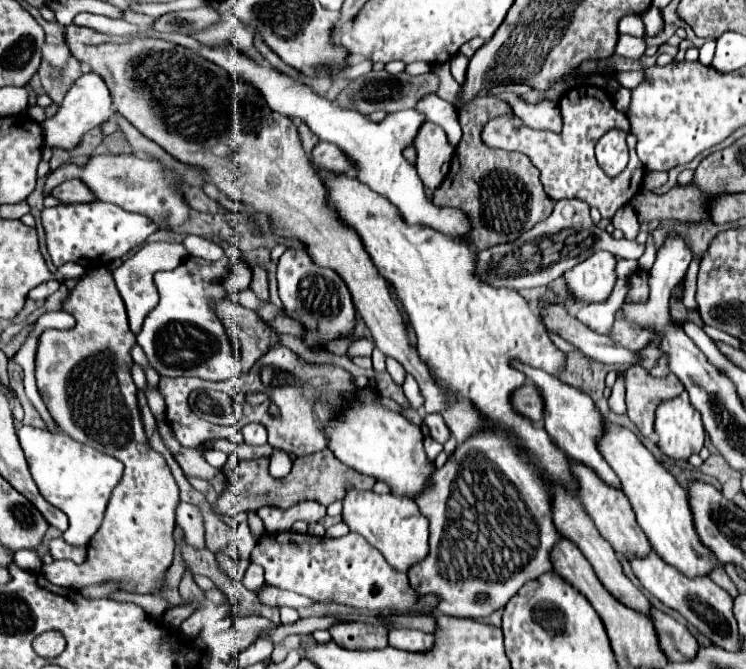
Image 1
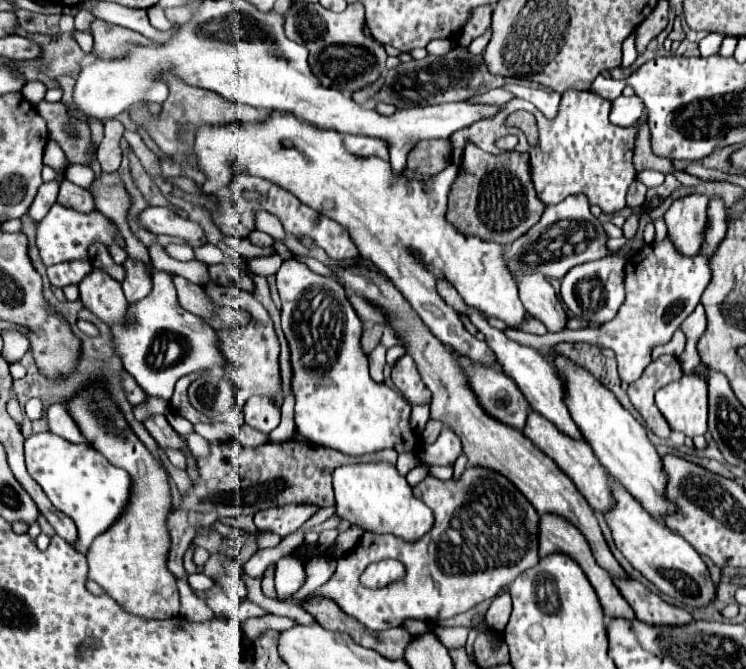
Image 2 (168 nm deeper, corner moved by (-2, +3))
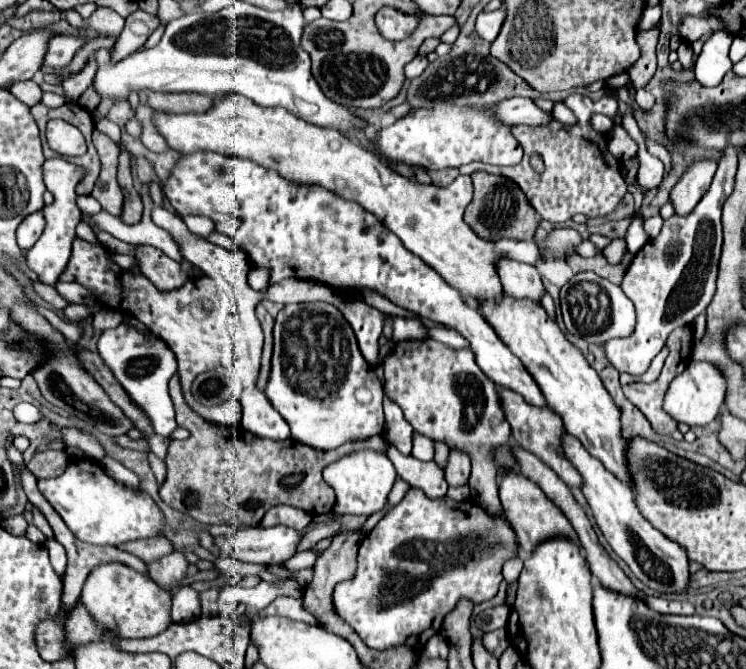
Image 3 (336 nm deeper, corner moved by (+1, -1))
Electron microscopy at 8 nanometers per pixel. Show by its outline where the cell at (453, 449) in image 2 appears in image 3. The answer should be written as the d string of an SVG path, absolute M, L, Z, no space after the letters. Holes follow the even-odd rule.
M451 448L443 472L445 472L445 480L449 482L449 486L465 484L469 472L471 472L471 462L469 462L467 452L463 452L459 448Z

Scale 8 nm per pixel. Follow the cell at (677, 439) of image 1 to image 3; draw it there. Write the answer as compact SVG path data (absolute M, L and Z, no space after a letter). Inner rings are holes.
M689 362L689 366L679 374L667 388L663 398L663 410L679 424L687 424L691 428L707 426L713 422L725 400L725 384L721 372L709 362Z

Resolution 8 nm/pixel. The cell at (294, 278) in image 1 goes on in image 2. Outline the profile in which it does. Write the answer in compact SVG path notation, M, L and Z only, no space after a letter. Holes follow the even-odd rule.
M286 260L276 274L282 298L282 330L290 348L292 396L296 400L296 432L308 442L340 450L350 456L370 454L374 450L396 448L398 452L418 452L422 442L410 428L410 406L386 384L376 384L368 374L368 356L362 352L362 322L346 298L346 290L332 278L308 270L298 260Z

